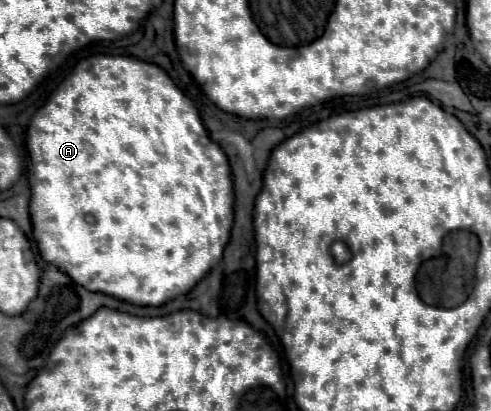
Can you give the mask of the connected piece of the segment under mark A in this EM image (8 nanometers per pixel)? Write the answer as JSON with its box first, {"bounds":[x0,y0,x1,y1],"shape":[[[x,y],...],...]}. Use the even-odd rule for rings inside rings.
{"bounds":[26,54,234,306],"shape":[[[95,54],[80,60],[43,108],[39,108],[37,114],[31,118],[26,140],[29,154],[28,179],[31,188],[29,212],[33,222],[33,238],[43,260],[67,272],[71,278],[75,278],[75,282],[79,282],[79,286],[139,306],[161,306],[167,300],[173,300],[179,294],[189,292],[210,272],[216,265],[214,263],[221,259],[230,240],[234,219],[233,182],[229,162],[221,146],[209,140],[195,104],[183,94],[183,90],[179,90],[173,84],[167,72],[157,64],[143,62],[133,56],[111,54]]]}

